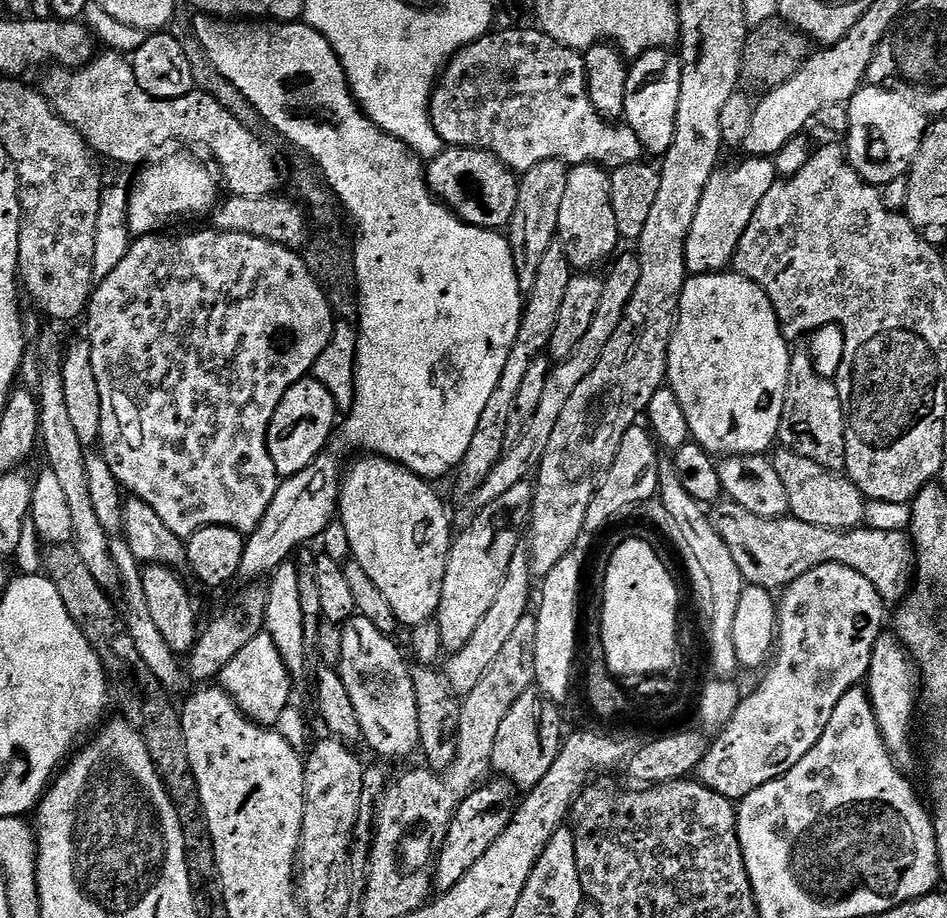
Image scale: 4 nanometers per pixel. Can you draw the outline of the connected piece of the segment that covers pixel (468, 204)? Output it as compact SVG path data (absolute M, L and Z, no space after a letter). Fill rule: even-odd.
M445 147L439 156L427 161L426 179L428 191L464 224L504 230L514 218L520 189L517 173L489 152L477 148Z

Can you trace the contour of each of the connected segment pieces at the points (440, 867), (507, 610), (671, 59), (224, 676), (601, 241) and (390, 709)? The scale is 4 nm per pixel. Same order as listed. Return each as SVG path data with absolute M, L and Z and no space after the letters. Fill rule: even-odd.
M488 778L473 788L471 794L458 806L450 822L450 830L446 830L444 844L434 861L434 888L437 893L449 892L451 888L458 886L470 866L474 866L474 862L478 862L478 858L482 858L482 854L486 854L486 850L494 846L506 826L510 826L514 811L512 795L514 789L507 780Z
M517 550L514 558L510 558L510 566L506 570L506 578L494 598L490 610L486 610L482 622L474 629L474 634L460 652L453 652L447 657L448 672L446 679L452 691L457 694L466 694L482 682L486 670L490 670L490 662L495 662L498 653L503 649L504 643L510 638L510 633L518 626L523 616L529 615L528 608L528 580L530 581L530 558L527 551Z
M649 48L631 61L626 78L626 102L623 123L638 137L641 149L656 158L663 158L674 142L678 122L678 98L682 94L682 65L675 51Z
M262 631L258 634L258 638L253 638L230 661L226 670L222 670L218 684L249 720L253 720L256 724L274 726L282 710L290 706L291 700L288 699L292 696L292 680L293 675L286 670L282 656L278 654L278 648L274 646L267 632Z
M577 164L569 167L566 192L562 194L562 206L558 210L556 235L573 270L596 270L605 260L613 259L616 247L622 244L618 234L618 222L614 218L614 206L610 202L611 175L599 164Z
M351 616L341 629L342 654L338 667L343 685L350 694L363 743L380 756L400 760L420 747L418 698L414 694L412 668L404 661L392 636L382 634L370 618Z

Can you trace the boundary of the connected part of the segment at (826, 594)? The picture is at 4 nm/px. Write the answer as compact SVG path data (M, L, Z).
M818 566L783 589L776 609L776 643L763 673L764 681L741 699L738 710L717 735L721 736L709 743L708 753L698 769L699 783L728 800L739 802L746 794L766 786L766 782L774 782L798 766L798 762L810 754L818 738L822 738L834 714L834 706L842 702L842 694L867 677L874 642L878 642L885 631L884 611L886 605L878 590L874 590L874 585L866 582L858 570L850 570L850 566Z

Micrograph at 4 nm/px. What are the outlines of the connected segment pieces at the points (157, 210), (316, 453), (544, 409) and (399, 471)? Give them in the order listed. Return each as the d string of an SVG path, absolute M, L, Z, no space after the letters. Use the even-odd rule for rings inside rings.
M168 156L165 160L159 160L152 162L157 162L157 164L149 163L137 171L141 172L136 176L136 185L133 186L132 193L129 191L126 196L128 231L136 238L159 233L163 229L160 227L167 222L168 216L200 216L203 212L211 213L218 200L218 195L216 196L217 177L211 167L208 169L202 161L195 160L192 156Z
M314 378L294 382L290 390L282 394L282 402L278 402L278 410L274 410L274 418L270 418L268 427L268 453L270 462L274 462L277 476L297 476L299 472L306 470L306 466L316 463L327 449L324 447L332 436L336 415L338 409L332 395Z
M617 255L611 261L612 269L609 270L608 276L603 277L602 298L598 298L598 311L594 313L594 319L590 321L590 330L582 334L582 342L574 346L574 351L565 360L551 365L551 372L546 378L546 386L542 389L542 398L534 418L530 418L522 438L511 444L500 457L500 461L492 467L486 482L482 482L482 486L478 486L478 490L471 496L470 504L473 504L473 509L485 508L490 502L494 502L494 498L506 494L506 490L525 483L539 469L542 458L546 454L546 446L550 446L550 437L554 435L554 426L558 426L558 417L562 415L562 409L566 407L566 401L570 399L570 394L574 394L574 390L578 390L578 382L582 382L582 378L586 378L586 374L590 374L594 366L598 366L598 358L602 350L606 350L606 342L614 338L614 330L618 330L626 314L626 306L630 304L630 298L634 298L634 289L638 287L640 273L639 255L619 256Z
M368 454L363 458L365 460L350 465L343 473L339 488L338 523L346 530L346 538L350 538L351 559L366 570L370 582L374 582L374 586L378 586L379 592L386 597L386 602L390 602L390 610L394 610L397 621L405 626L421 624L433 619L438 610L454 528L452 532L448 512L425 477L416 476L409 468L393 460L385 460L383 456Z

